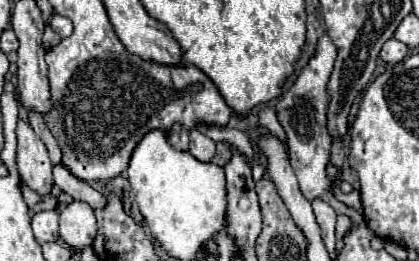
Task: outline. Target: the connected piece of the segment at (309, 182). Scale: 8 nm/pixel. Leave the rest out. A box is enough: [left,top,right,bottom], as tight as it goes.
[276,35,363,227]

